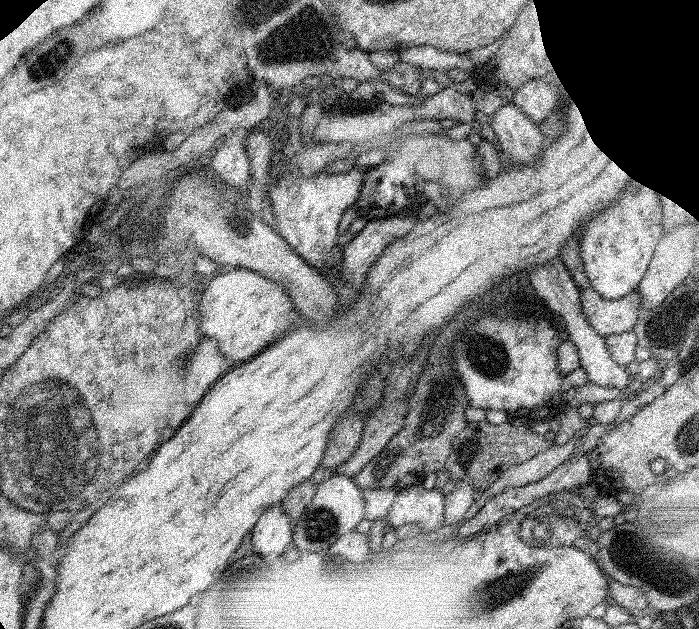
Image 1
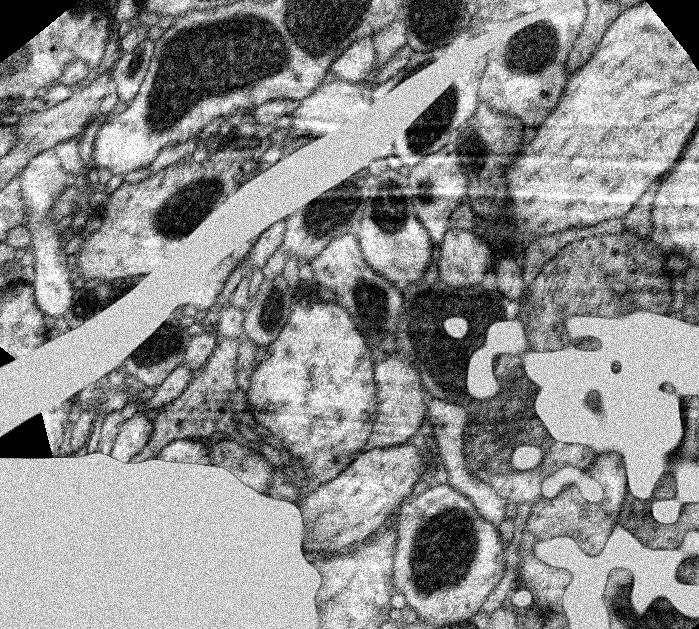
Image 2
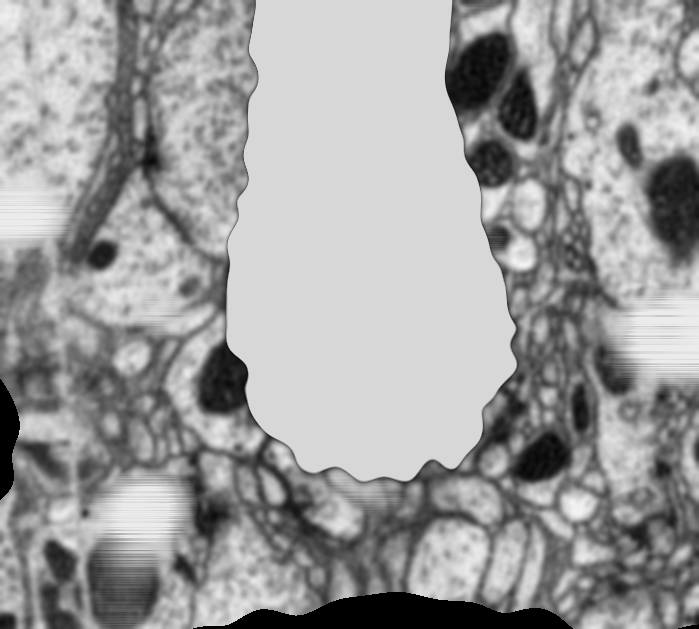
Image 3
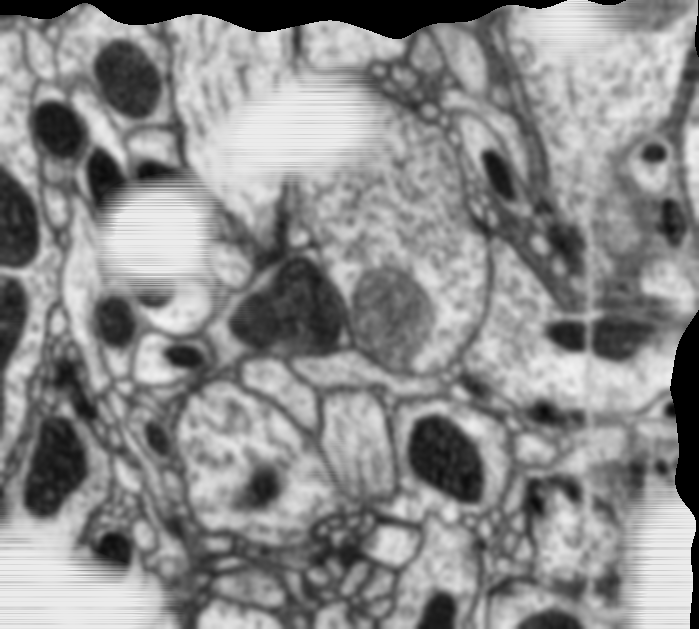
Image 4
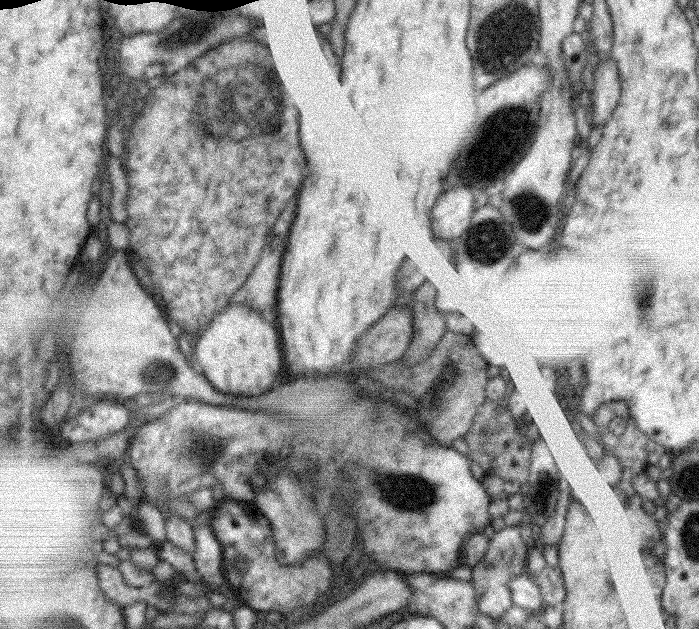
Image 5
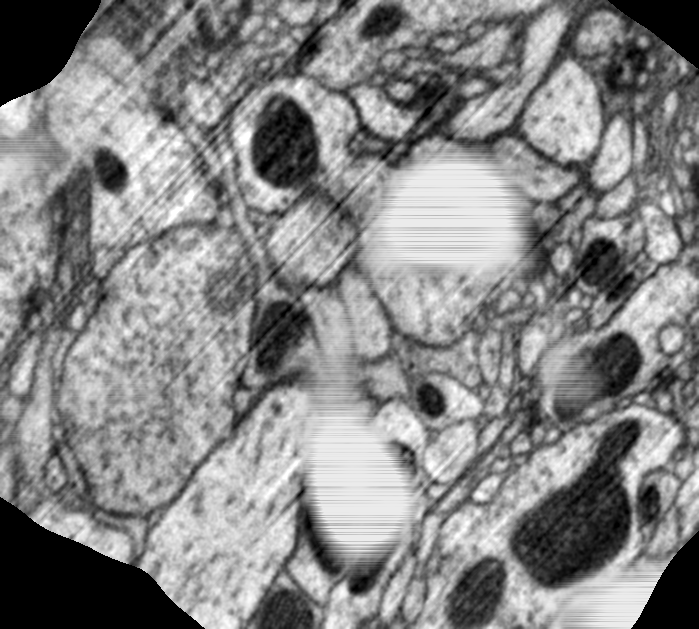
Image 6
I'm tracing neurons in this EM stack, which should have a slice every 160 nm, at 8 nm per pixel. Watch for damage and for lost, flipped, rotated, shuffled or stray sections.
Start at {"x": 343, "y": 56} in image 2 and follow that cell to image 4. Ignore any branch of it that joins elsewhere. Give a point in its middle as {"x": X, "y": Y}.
{"x": 55, "y": 205}

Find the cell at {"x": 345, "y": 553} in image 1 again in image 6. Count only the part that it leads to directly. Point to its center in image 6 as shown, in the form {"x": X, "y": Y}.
{"x": 445, "y": 460}

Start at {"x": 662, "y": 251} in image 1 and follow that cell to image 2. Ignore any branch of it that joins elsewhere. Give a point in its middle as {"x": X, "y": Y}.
{"x": 136, "y": 432}

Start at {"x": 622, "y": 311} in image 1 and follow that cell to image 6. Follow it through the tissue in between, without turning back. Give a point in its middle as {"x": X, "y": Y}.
{"x": 542, "y": 180}

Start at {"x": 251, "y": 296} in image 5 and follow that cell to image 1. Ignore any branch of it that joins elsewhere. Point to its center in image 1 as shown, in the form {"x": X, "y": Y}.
{"x": 209, "y": 365}

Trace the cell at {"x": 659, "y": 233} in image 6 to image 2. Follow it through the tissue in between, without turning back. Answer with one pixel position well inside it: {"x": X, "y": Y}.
{"x": 42, "y": 181}

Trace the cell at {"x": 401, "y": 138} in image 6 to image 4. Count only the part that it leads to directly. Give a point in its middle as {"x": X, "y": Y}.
{"x": 392, "y": 544}

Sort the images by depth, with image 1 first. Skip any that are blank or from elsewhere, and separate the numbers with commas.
1, 5, 3, 6, 4, 2

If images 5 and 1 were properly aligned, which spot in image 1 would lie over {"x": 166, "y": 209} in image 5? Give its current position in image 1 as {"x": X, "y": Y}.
{"x": 103, "y": 324}

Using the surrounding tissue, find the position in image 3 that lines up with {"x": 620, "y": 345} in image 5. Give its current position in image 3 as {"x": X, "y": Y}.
{"x": 624, "y": 261}

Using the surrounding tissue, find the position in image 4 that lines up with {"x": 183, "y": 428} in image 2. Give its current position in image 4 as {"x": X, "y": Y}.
{"x": 197, "y": 585}

